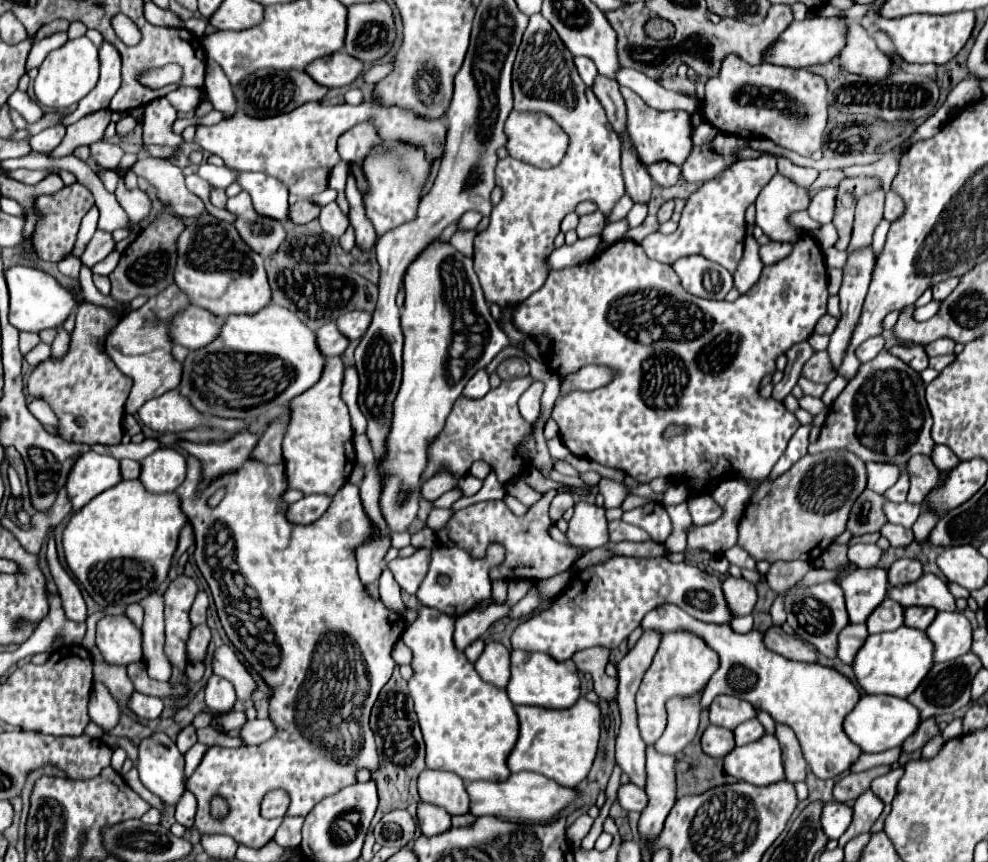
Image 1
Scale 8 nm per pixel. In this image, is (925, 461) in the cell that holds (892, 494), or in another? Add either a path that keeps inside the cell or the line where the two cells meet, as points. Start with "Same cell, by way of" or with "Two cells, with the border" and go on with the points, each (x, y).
Two cells, with the border (904, 468), (906, 468), (908, 470), (908, 473), (910, 474), (910, 490), (908, 491), (906, 501)

